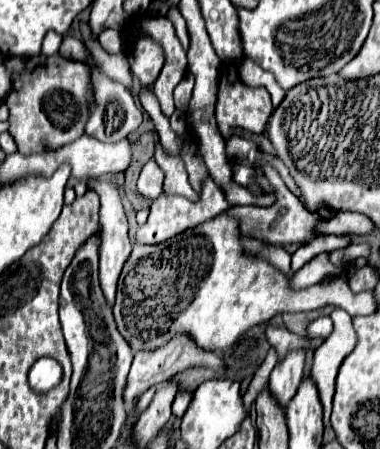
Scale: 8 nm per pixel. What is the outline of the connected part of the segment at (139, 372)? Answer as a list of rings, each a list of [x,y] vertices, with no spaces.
[[[178,333],[178,337],[172,339],[170,343],[166,343],[164,347],[154,349],[154,351],[136,353],[134,361],[132,361],[132,367],[130,367],[130,373],[128,373],[128,379],[126,379],[126,387],[124,387],[124,405],[126,405],[126,409],[130,409],[134,399],[138,399],[150,387],[154,387],[158,383],[164,383],[164,381],[172,379],[176,373],[186,371],[190,367],[208,367],[212,371],[222,371],[226,367],[226,363],[224,363],[224,359],[220,355],[198,349],[190,341],[190,338],[186,337],[186,333]]]

